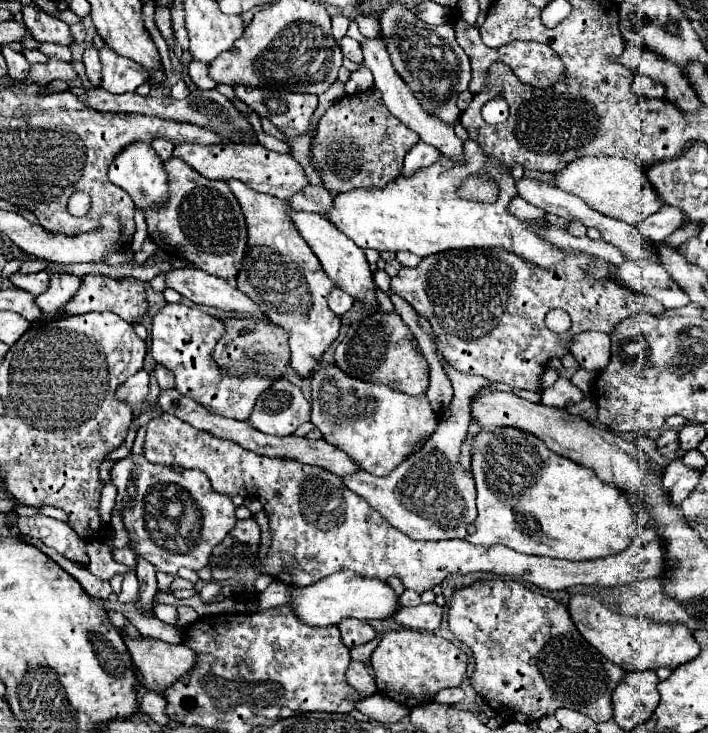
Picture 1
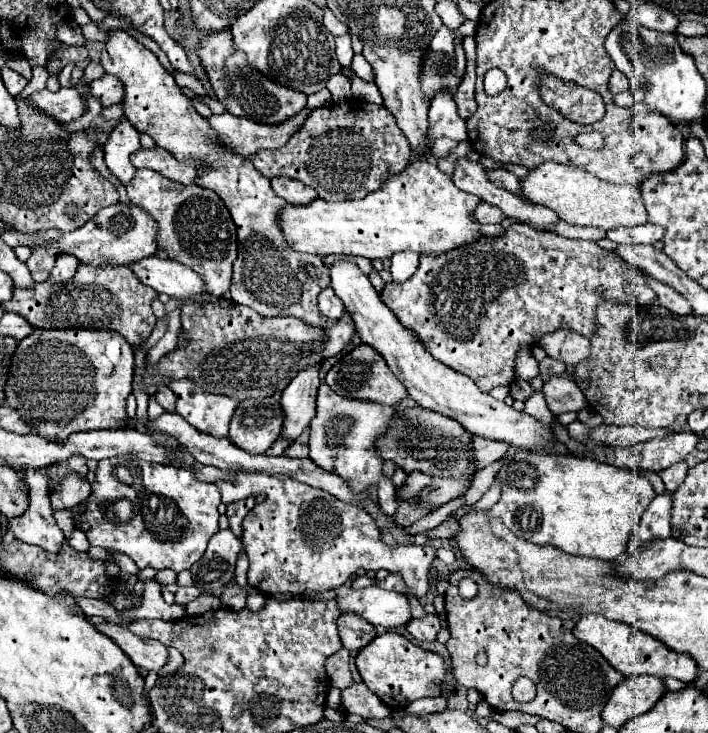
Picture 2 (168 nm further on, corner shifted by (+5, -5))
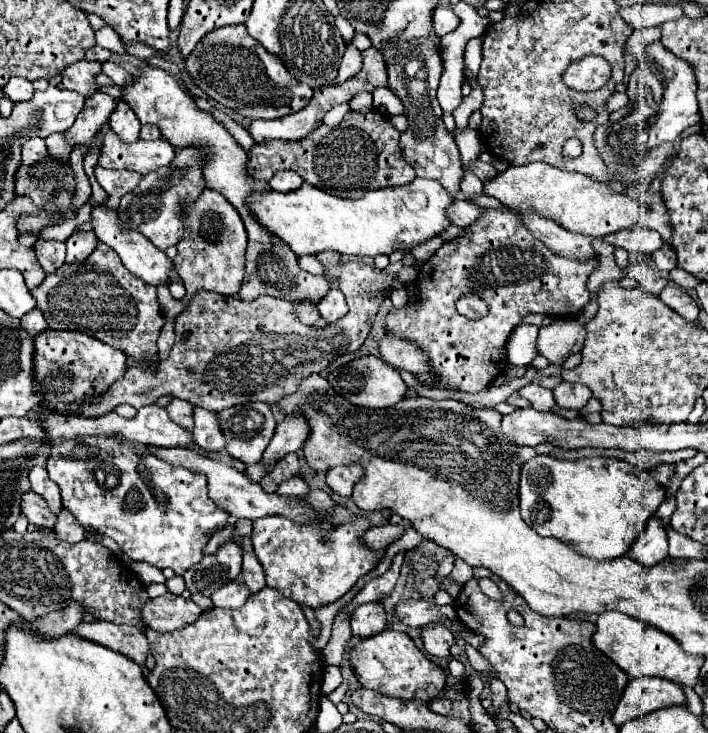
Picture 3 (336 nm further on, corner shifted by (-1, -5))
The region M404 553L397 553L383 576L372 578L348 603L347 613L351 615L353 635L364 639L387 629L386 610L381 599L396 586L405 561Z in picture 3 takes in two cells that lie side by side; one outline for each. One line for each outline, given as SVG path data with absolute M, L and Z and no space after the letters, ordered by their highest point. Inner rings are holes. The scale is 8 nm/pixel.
M404 551L397 553L392 558L392 564L383 576L376 576L372 578L357 594L353 600L348 603L347 613L352 615L354 609L362 604L368 602L381 602L383 596L388 595L391 590L396 586L398 576L401 573L402 563L405 561Z
M368 602L354 609L351 615L353 635L364 639L387 629L386 610L381 602Z

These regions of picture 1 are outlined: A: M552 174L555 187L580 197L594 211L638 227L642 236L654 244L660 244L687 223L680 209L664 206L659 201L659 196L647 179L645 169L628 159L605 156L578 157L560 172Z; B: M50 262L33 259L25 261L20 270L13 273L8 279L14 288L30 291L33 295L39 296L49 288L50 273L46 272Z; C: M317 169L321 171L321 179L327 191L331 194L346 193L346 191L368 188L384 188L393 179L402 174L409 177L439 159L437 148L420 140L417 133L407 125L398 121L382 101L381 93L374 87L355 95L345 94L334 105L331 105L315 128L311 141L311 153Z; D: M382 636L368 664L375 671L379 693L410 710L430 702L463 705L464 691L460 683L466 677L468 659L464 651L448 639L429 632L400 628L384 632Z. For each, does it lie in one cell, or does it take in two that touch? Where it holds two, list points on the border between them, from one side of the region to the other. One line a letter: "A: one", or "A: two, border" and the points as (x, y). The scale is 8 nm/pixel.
A: two, border (663, 206), (656, 212), (646, 216), (636, 226)
B: two, border (19, 270), (25, 273), (45, 272)
C: two, border (420, 140), (405, 154), (400, 170), (401, 173)
D: two, border (459, 687), (442, 688), (433, 697), (434, 701)

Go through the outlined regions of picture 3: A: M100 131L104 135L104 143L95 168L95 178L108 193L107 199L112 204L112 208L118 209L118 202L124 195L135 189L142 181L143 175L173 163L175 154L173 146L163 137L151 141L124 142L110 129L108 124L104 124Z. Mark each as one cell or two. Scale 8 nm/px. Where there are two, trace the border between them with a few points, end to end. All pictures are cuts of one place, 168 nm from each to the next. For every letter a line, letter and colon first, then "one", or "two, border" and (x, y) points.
A: two, border (97, 165), (106, 168), (125, 168), (142, 175)

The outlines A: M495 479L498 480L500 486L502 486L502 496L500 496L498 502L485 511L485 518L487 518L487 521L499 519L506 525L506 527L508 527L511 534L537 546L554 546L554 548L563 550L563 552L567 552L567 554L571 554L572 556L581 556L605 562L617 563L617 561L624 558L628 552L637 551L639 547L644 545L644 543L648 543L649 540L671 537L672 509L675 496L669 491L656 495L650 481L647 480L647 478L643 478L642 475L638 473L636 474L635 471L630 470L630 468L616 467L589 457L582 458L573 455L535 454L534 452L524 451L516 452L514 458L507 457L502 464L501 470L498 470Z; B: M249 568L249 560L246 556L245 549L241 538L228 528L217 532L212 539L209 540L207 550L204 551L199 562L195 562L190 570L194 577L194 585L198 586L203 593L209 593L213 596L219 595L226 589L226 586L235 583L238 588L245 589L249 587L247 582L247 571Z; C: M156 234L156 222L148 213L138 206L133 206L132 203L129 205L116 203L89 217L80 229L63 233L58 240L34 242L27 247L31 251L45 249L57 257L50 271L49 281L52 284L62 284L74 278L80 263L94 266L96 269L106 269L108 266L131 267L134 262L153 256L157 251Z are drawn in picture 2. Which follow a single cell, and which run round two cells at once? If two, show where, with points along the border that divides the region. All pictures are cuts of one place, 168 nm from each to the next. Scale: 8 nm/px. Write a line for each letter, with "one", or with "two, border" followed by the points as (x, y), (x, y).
A: two, border (657, 495), (647, 505), (637, 526), (631, 532), (626, 548), (628, 551)
B: two, border (242, 546), (234, 569), (235, 582)
C: two, border (56, 256), (59, 253), (69, 253), (80, 262)

